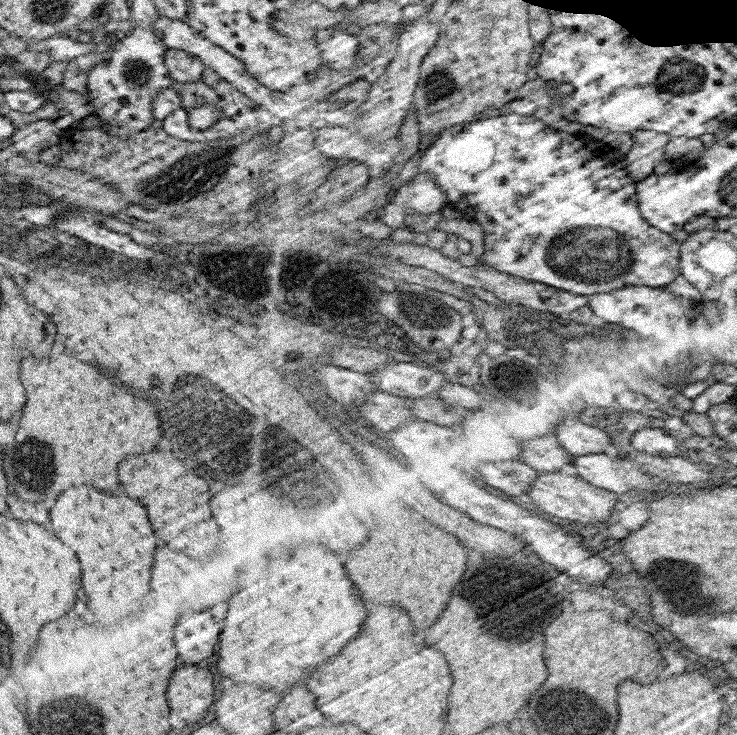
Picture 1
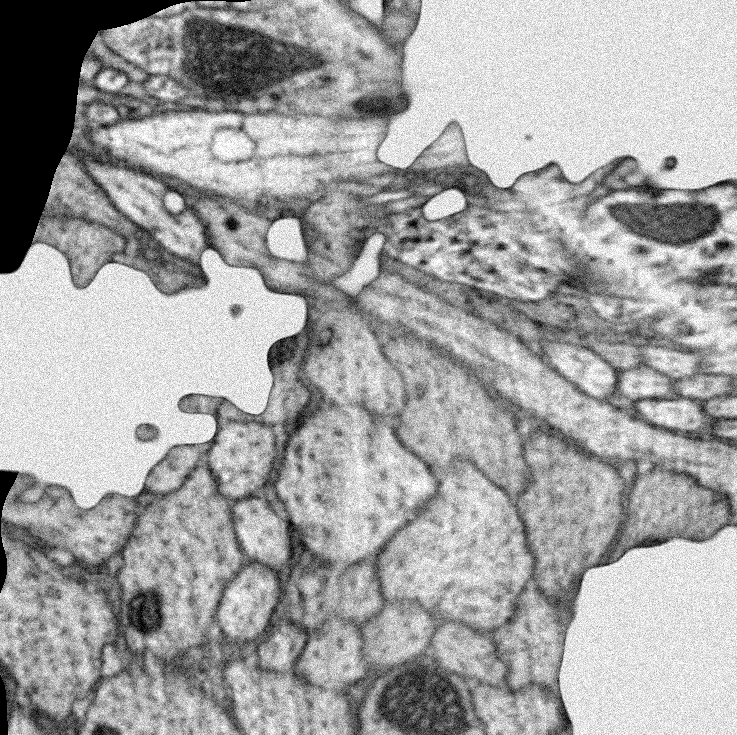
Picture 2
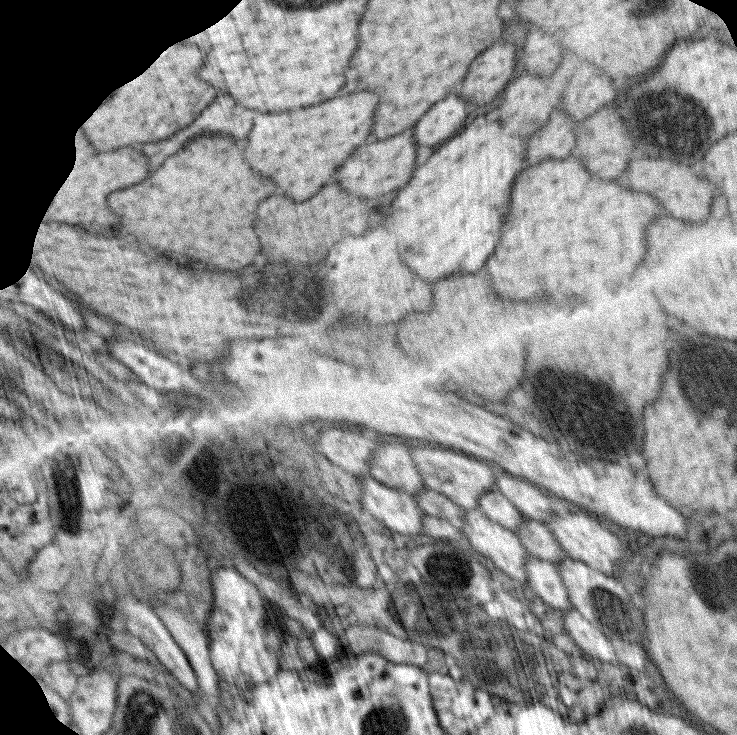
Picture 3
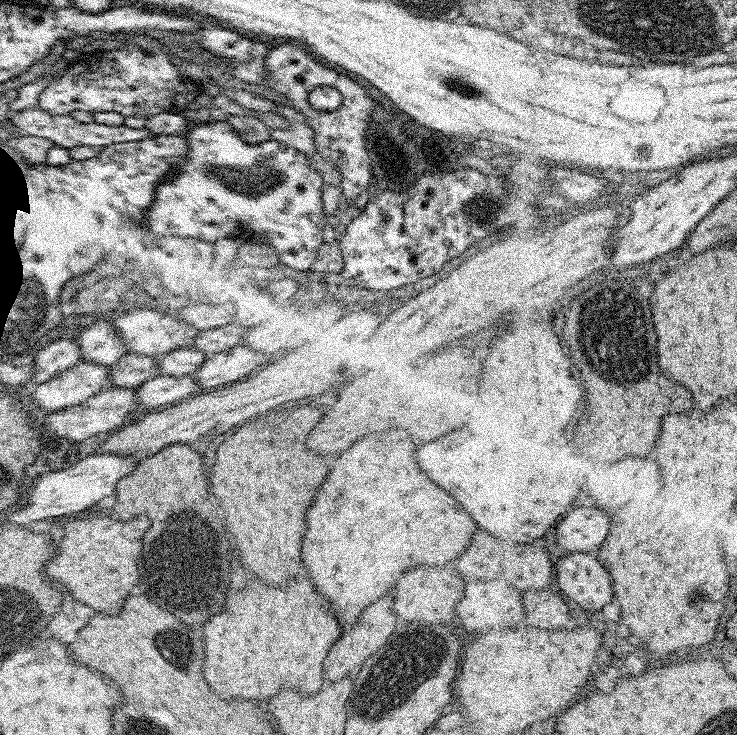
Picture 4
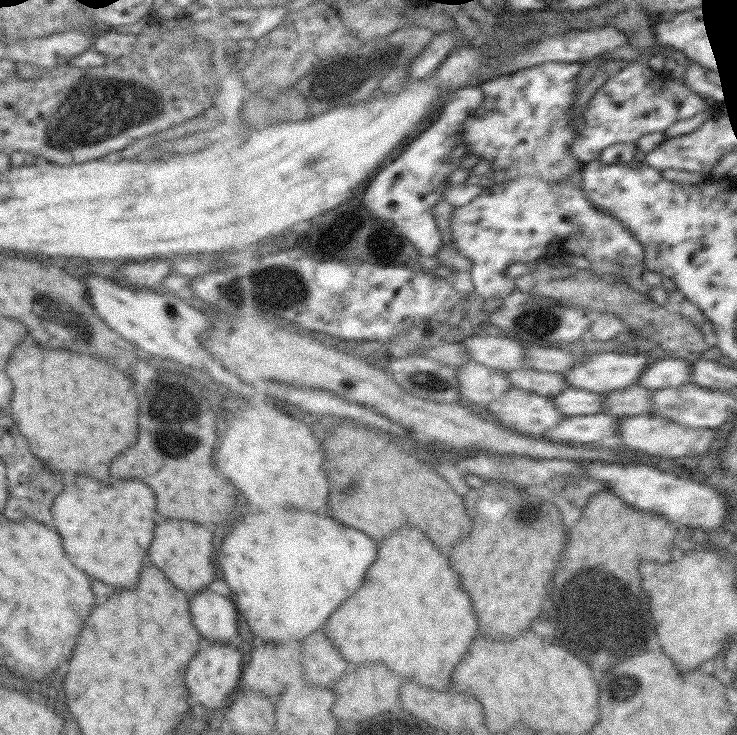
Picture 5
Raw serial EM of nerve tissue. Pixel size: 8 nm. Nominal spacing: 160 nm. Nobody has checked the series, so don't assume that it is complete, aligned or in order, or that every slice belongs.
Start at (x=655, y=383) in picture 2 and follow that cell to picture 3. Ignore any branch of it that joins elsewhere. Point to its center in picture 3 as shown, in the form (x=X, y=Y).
(x=392, y=465)

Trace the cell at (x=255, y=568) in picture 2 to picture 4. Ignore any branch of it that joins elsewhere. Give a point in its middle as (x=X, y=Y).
(x=582, y=579)

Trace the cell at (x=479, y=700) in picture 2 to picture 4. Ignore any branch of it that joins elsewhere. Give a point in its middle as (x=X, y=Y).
(x=320, y=719)

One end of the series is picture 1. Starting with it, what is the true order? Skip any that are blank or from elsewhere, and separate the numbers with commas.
1, 3, 5, 4, 2

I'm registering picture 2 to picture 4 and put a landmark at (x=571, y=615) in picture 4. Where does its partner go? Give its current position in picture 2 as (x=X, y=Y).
(x=258, y=670)

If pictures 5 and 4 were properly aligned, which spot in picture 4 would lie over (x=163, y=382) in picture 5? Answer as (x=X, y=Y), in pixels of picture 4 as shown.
(x=617, y=315)

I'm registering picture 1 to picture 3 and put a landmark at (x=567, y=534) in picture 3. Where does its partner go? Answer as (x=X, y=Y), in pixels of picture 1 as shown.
(x=583, y=490)

